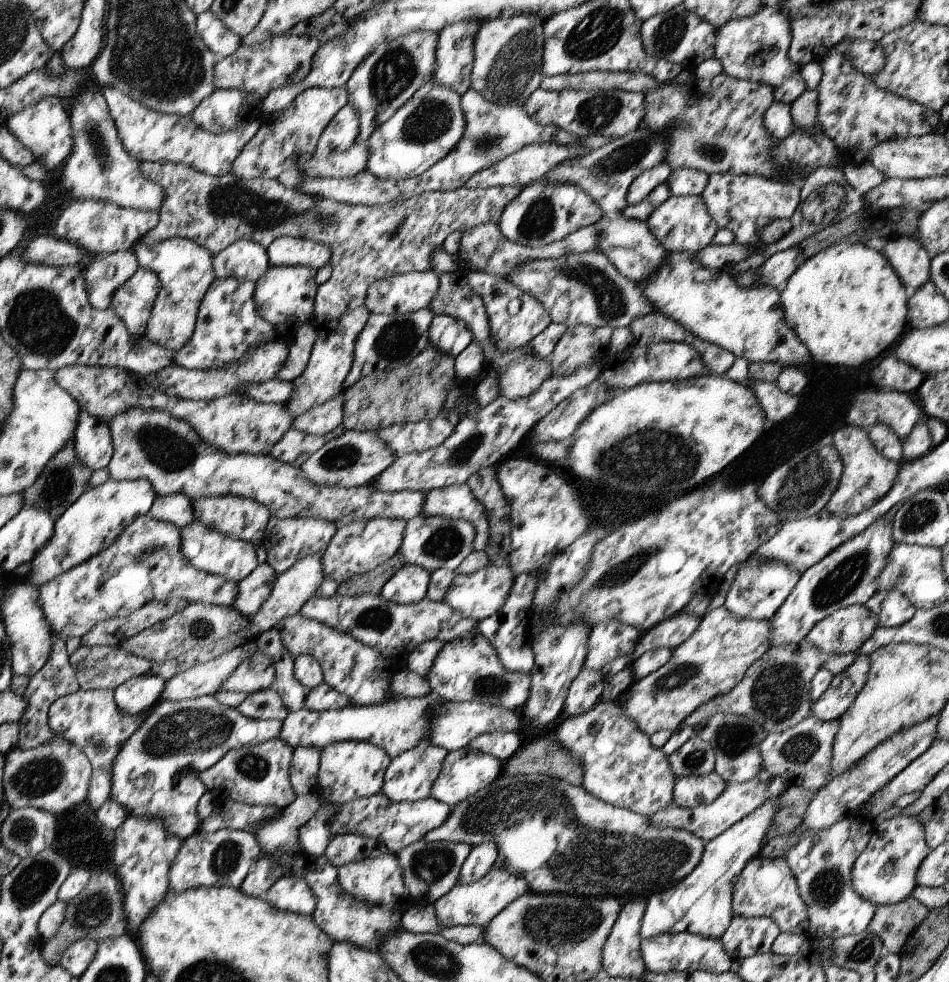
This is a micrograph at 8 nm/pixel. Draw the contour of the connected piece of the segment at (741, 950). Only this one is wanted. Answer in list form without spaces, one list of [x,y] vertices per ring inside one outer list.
[[[734,916],[720,939],[732,960],[738,961],[752,955],[769,953],[780,933],[780,927],[768,917]]]

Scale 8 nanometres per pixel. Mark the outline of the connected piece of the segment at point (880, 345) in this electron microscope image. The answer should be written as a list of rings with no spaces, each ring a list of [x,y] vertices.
[[[839,242],[829,246],[814,256],[809,257],[801,264],[796,272],[790,276],[785,287],[780,292],[780,302],[785,314],[786,324],[796,333],[796,336],[804,343],[804,346],[810,351],[811,358],[821,363],[835,364],[838,366],[862,366],[864,362],[874,362],[881,359],[880,354],[884,354],[886,350],[898,340],[900,334],[904,332],[904,326],[908,324],[907,312],[909,305],[909,291],[900,280],[894,267],[888,262],[888,259],[882,252],[878,252],[875,248],[870,248],[864,242],[845,243]]]

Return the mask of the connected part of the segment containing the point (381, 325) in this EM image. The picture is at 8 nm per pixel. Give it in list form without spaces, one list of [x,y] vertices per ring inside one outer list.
[[[429,308],[402,314],[371,313],[368,324],[356,340],[354,362],[347,376],[346,386],[351,387],[365,376],[391,371],[412,362],[429,343],[429,328],[433,318],[434,314]]]

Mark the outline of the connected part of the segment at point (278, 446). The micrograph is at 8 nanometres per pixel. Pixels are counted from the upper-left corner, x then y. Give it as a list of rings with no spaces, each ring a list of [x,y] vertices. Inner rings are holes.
[[[292,426],[283,438],[271,448],[268,455],[300,469],[317,450],[320,450],[330,439],[337,437],[342,431],[345,430],[340,426],[321,437],[320,435],[308,434]]]

